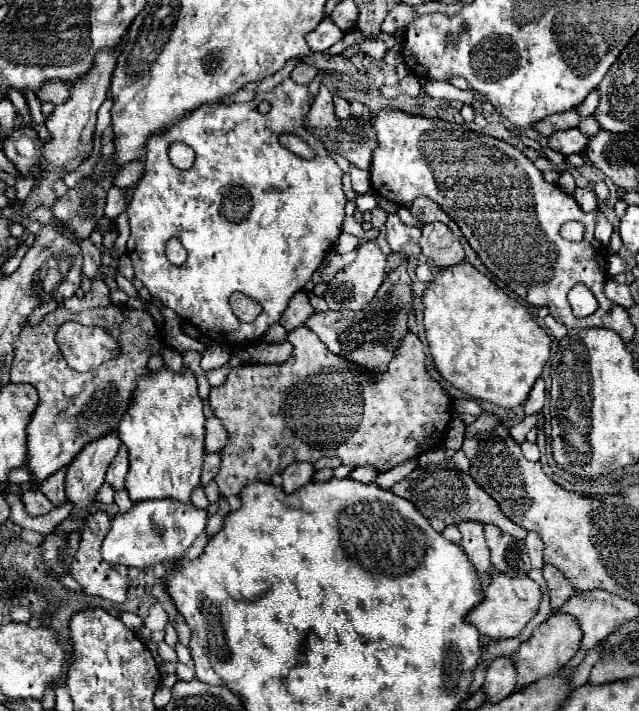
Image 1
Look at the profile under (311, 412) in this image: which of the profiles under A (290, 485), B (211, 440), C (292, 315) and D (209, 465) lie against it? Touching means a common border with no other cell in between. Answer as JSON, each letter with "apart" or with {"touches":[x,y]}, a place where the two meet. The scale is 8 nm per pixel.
{"A":{"touches":[292,462]},"B":{"touches":[224,429]},"C":{"touches":[296,327]},"D":{"touches":[219,465]}}

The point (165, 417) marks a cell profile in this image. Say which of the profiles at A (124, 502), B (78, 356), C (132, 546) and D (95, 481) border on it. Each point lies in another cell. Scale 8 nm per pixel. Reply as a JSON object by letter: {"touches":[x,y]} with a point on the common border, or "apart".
{"A":{"touches":[129,495]},"B":"apart","C":{"touches":[162,497]},"D":{"touches":[118,436]}}

